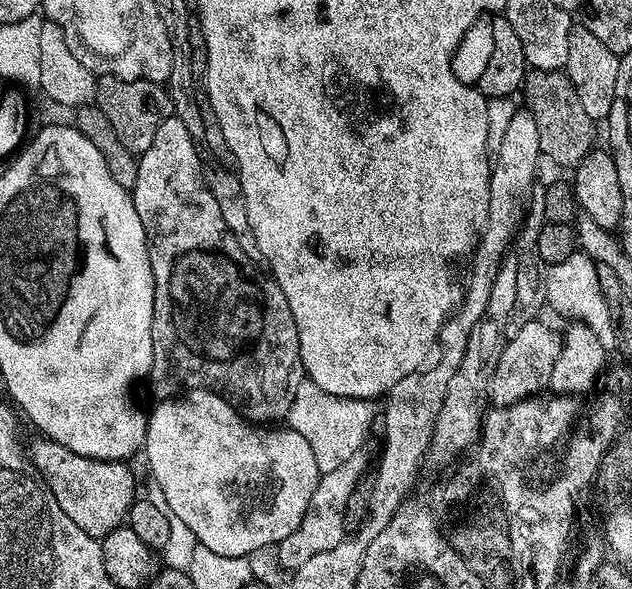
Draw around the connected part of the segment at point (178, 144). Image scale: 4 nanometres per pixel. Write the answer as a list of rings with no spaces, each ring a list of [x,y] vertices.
[[[175,117],[167,118],[155,138],[137,160],[137,176],[135,185],[131,188],[135,213],[139,213],[139,221],[143,221],[145,240],[149,242],[149,260],[151,261],[151,273],[153,274],[153,364],[147,376],[147,384],[153,390],[154,400],[160,401],[170,397],[176,397],[190,389],[198,391],[213,391],[219,397],[223,397],[233,406],[243,418],[254,425],[273,425],[284,420],[291,409],[291,401],[295,401],[295,393],[299,393],[299,385],[307,381],[305,366],[299,353],[299,329],[295,329],[295,317],[291,317],[291,305],[287,305],[287,297],[283,297],[283,289],[272,277],[261,279],[258,264],[252,263],[243,253],[239,241],[235,241],[235,233],[227,229],[223,221],[223,213],[219,213],[219,204],[215,197],[211,197],[207,186],[206,176],[201,175],[201,155],[197,152],[198,140],[191,137],[187,125]]]

